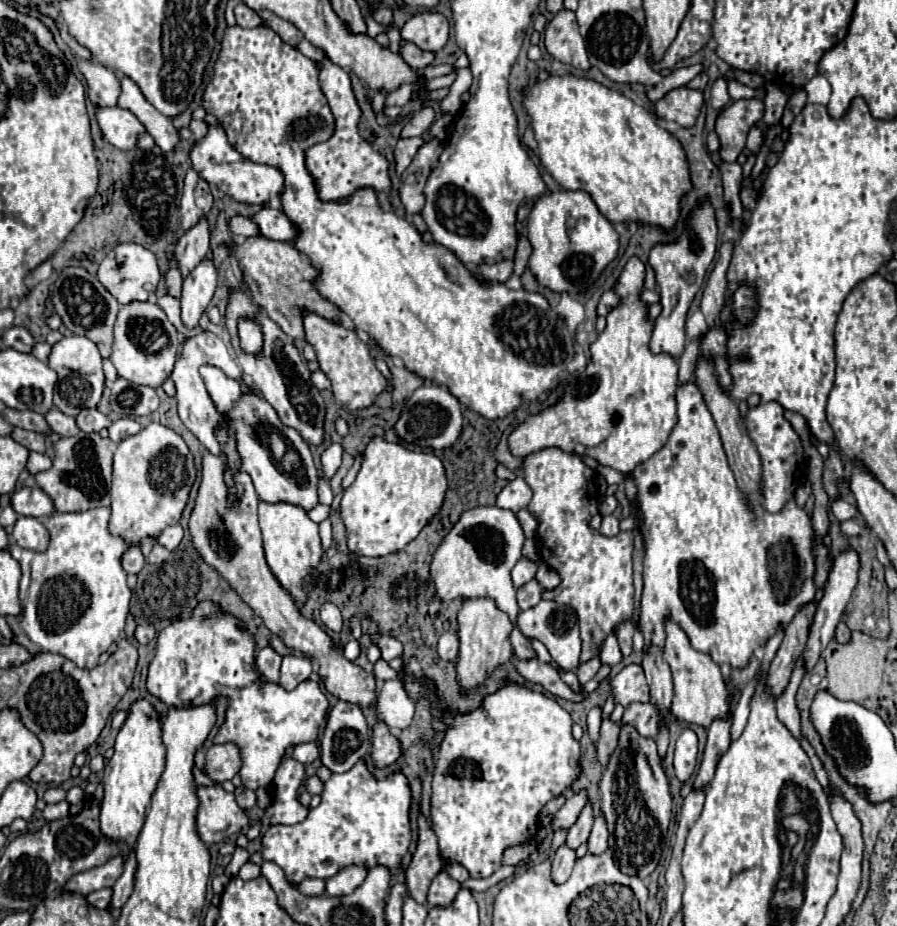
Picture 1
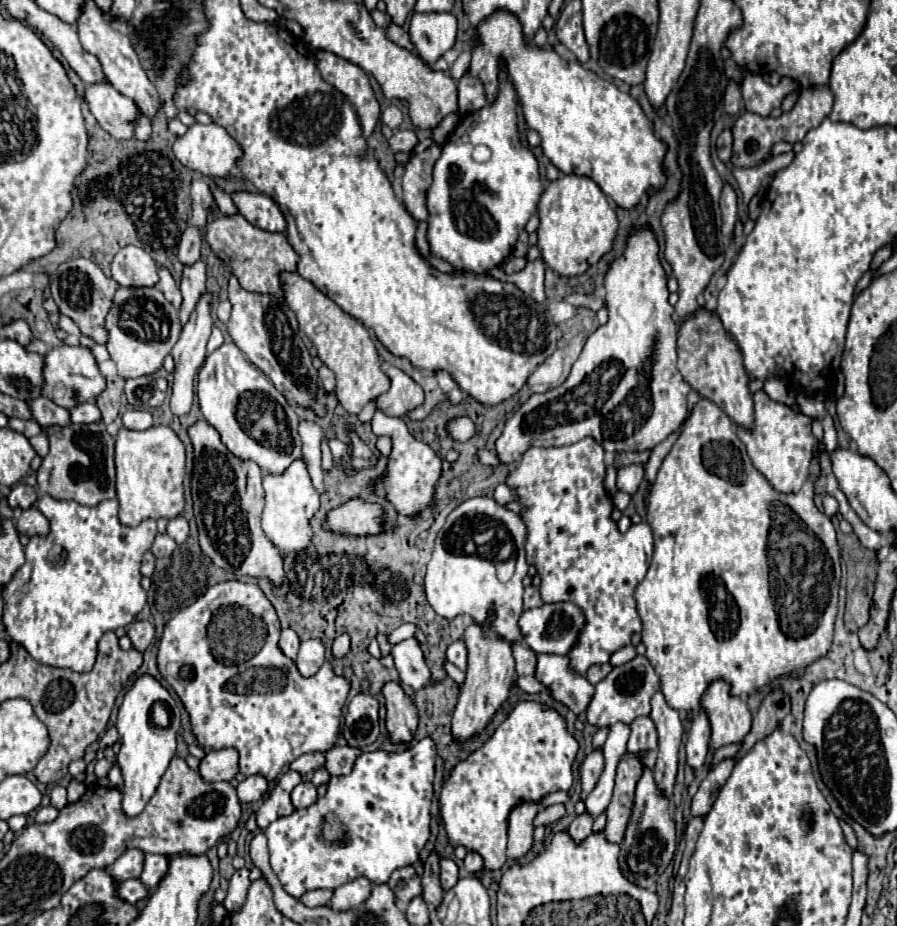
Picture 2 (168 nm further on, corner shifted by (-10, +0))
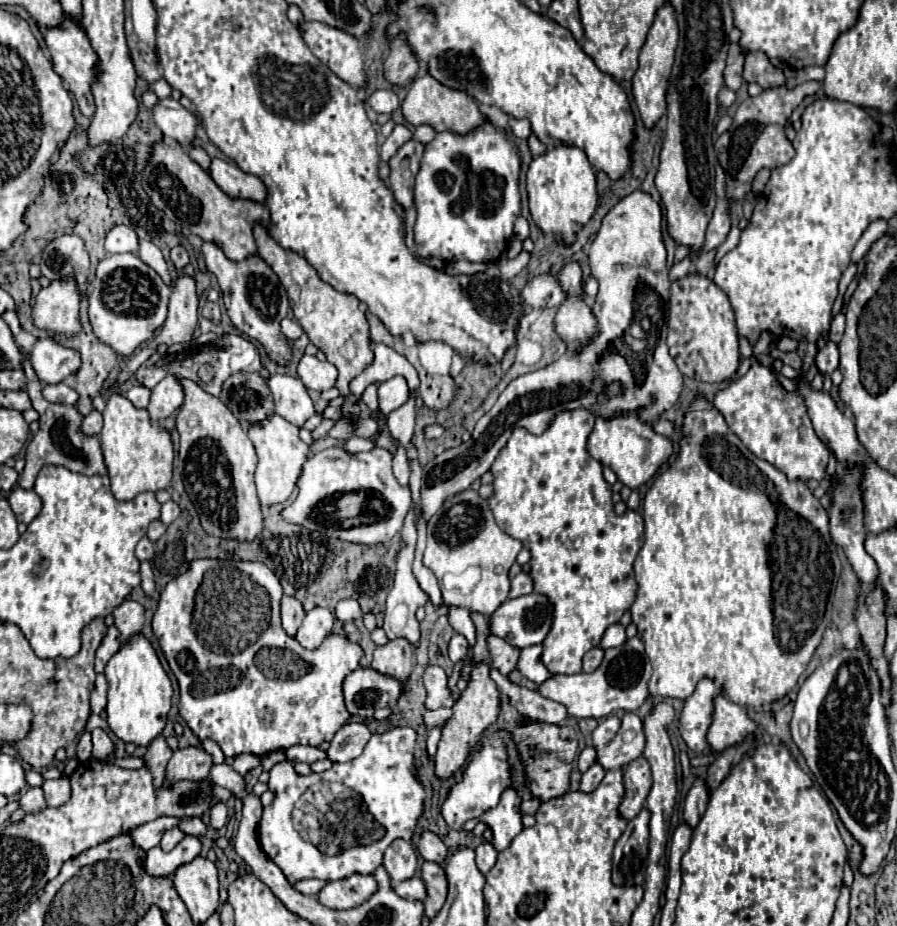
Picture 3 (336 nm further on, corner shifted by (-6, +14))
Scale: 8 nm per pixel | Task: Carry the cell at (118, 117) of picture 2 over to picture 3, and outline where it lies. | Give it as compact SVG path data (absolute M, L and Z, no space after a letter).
M65 19L63 25L57 27L57 29L45 29L43 37L45 37L45 43L47 43L47 51L53 59L53 67L63 77L63 81L67 81L69 91L75 95L81 113L85 117L93 117L95 101L91 97L91 77L95 77L95 51L91 49L87 35L83 33L83 29L77 23Z

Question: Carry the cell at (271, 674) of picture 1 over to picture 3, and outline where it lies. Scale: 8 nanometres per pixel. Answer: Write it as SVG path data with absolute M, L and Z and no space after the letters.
M283 595L283 599L281 599L281 623L283 623L283 629L287 635L295 637L295 631L299 629L303 617L305 617L305 613L303 613L301 603L295 597Z

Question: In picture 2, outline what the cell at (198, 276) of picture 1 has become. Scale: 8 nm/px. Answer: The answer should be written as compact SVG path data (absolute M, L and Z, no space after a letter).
M203 293L203 299L199 301L199 307L191 313L191 319L187 321L187 325L183 325L183 331L181 331L181 337L179 341L175 343L171 355L175 359L175 371L173 371L173 393L171 393L171 413L173 415L185 415L189 413L191 405L193 405L193 397L195 397L195 375L199 371L199 367L203 365L205 361L205 345L207 345L207 339L211 335L211 311L209 311L209 301L211 301L211 295Z

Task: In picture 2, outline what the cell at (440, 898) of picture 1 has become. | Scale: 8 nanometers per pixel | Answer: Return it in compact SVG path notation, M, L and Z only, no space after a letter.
M441 859L439 865L441 865L441 887L447 891L447 889L451 889L451 887L457 883L457 879L459 879L459 875L457 875L457 865L455 865L455 861L451 861L451 859Z

